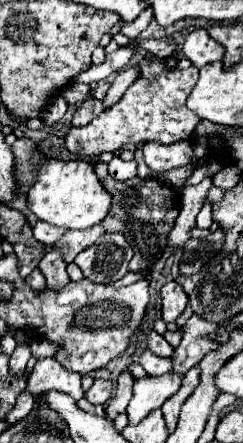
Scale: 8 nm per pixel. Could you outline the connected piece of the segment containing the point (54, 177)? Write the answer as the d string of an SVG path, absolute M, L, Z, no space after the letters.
M41 151L31 153L31 175L33 185L27 193L27 207L37 215L39 221L59 225L65 229L87 229L107 215L111 205L111 195L103 189L95 175L93 163L85 159L65 161L57 157L45 157Z

